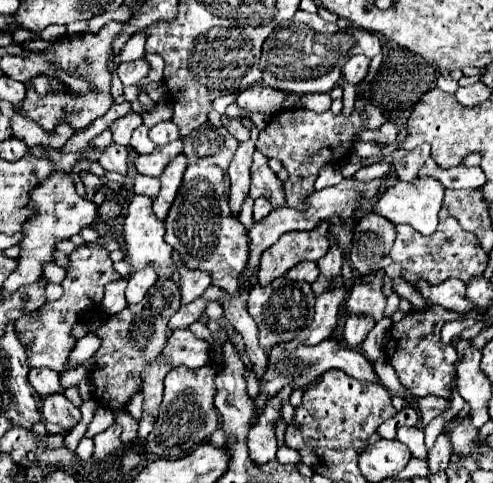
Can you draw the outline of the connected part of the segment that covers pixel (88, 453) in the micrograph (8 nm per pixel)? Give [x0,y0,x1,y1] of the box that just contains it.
[75,437,93,463]

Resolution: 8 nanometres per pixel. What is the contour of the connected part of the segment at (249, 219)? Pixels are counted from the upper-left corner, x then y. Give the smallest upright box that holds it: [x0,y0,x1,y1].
[238,195,254,230]

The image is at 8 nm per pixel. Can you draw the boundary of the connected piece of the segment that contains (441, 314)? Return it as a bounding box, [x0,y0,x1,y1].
[386,306,464,400]

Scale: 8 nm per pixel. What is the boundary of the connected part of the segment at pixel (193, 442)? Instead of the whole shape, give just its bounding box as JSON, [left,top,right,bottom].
[146,362,218,460]

